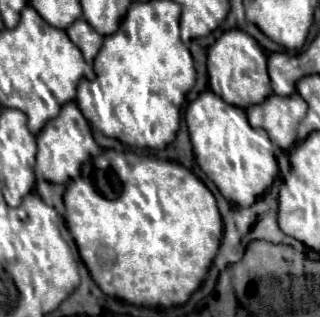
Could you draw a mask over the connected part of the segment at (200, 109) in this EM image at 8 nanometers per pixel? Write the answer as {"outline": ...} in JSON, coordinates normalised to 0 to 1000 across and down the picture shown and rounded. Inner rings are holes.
{"outline":[[[656,284],[631,290],[600,328],[588,328],[575,366],[606,461],[606,492],[631,543],[681,587],[706,631],[756,656],[788,650],[800,625],[813,625],[850,587],[869,549],[856,461],[831,410],[788,404],[756,341],[700,322]]]}

